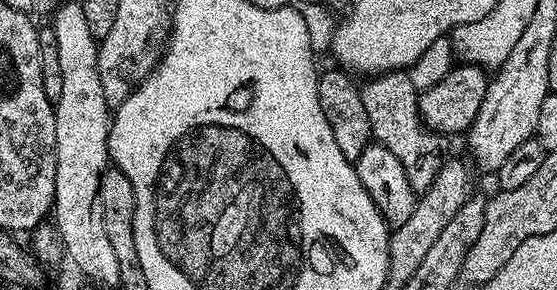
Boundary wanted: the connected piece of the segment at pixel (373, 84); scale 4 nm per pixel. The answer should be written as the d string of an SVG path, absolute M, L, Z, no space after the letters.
M403 70L380 72L372 75L366 85L360 87L361 102L365 102L365 114L369 114L369 126L374 143L384 144L396 155L405 166L405 174L409 177L409 186L415 193L429 190L433 186L433 178L437 178L437 170L441 170L444 160L448 159L446 135L431 131L419 116L420 89L415 88L413 81Z

